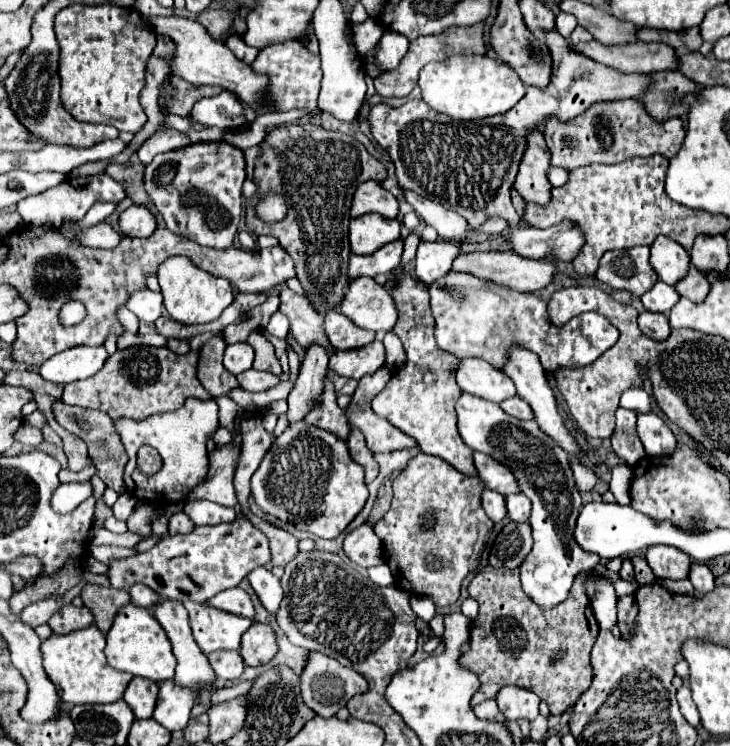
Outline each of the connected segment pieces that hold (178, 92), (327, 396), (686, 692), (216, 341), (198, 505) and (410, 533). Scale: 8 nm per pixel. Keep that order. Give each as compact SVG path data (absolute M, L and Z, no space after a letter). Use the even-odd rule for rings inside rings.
M172 78L170 82L172 82L172 102L166 104L166 112L178 116L188 116L196 100L204 96L216 96L222 90L218 86L192 86L182 78Z
M326 376L324 378L324 392L318 400L318 408L308 412L304 420L312 426L320 426L324 430L332 430L334 434L340 434L340 438L346 438L350 432L348 420L344 416L344 410L338 408L336 404L336 392L334 392L334 382Z
M682 686L680 690L678 690L678 706L680 706L680 712L682 712L682 716L692 724L692 726L698 726L700 724L700 714L698 714L698 710L696 710L696 704L692 702L692 698L690 698L690 688L688 686Z
M212 338L202 350L200 350L200 362L198 362L198 380L202 386L216 396L226 396L230 390L238 388L236 376L230 374L222 364L226 342L222 338Z
M208 500L188 502L184 506L184 512L190 516L194 524L220 524L220 522L230 522L232 518L236 518L234 508L226 508Z
M420 452L392 486L392 506L374 526L376 536L382 540L384 562L390 566L396 586L404 586L410 594L432 598L436 608L446 608L460 598L462 580L480 566L484 546L494 528L480 504L484 482L460 474L442 458ZM424 510L436 510L438 516L430 532L420 530L420 514Z

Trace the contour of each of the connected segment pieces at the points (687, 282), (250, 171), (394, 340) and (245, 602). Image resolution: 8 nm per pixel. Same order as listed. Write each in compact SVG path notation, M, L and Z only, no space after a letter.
M692 266L690 272L688 272L688 276L682 278L676 284L676 290L678 290L680 296L684 296L684 298L688 298L688 300L692 300L696 304L700 304L708 296L710 282L702 274L698 274L698 270Z
M254 146L254 148L248 148L244 151L244 157L246 162L246 177L247 179L252 179L254 174L254 160L256 160L256 156L260 154L258 152L260 148L258 146Z
M391 330L385 335L383 344L386 348L385 367L387 367L390 372L400 370L406 360L406 354L400 339Z
M232 588L232 590L224 590L220 594L216 594L212 600L208 600L210 606L214 608L220 608L220 610L226 610L226 612L232 612L232 614L238 614L238 616L244 616L244 618L254 618L254 606L252 606L252 600L248 596L246 590L242 588Z

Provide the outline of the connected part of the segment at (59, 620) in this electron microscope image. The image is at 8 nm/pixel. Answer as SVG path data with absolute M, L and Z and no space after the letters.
M66 604L62 606L50 620L48 620L48 626L52 628L54 634L68 634L68 632L74 632L74 630L80 630L80 628L86 628L94 622L94 616L92 612L82 606L82 608L76 608L72 604Z

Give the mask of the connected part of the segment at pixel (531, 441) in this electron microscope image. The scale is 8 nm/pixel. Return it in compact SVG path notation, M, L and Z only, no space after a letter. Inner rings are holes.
M462 392L462 396L456 402L456 414L458 414L458 432L460 432L462 440L472 450L484 452L484 454L496 458L498 462L504 462L508 468L512 468L512 472L516 474L516 478L520 482L520 490L532 500L530 526L532 526L534 546L532 546L530 554L524 558L524 562L520 564L520 578L522 578L524 592L538 606L544 606L544 608L564 602L568 598L568 592L572 588L576 574L584 572L584 570L592 570L600 562L600 558L596 558L596 554L588 554L588 552L580 550L580 546L576 546L576 542L572 538L572 530L574 530L578 512L582 508L582 498L574 486L574 476L570 470L568 454L564 454L564 450L558 450L558 446L546 434L540 434L540 428L536 426L534 420L512 418L512 416L504 414L504 410L498 404L488 402L480 396Z

